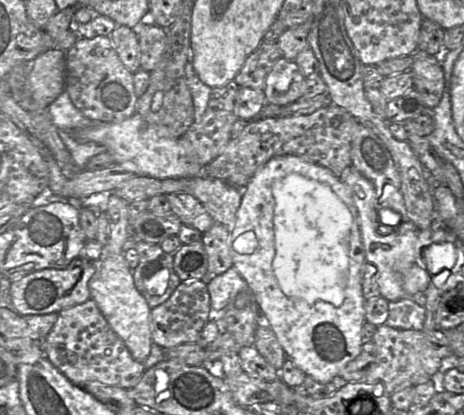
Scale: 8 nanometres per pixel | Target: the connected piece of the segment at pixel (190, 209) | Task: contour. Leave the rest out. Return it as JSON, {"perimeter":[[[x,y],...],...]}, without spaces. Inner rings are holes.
{"perimeter":[[[170,193],[166,196],[170,203],[171,212],[180,219],[182,224],[205,233],[215,223],[194,196],[187,193]]]}

